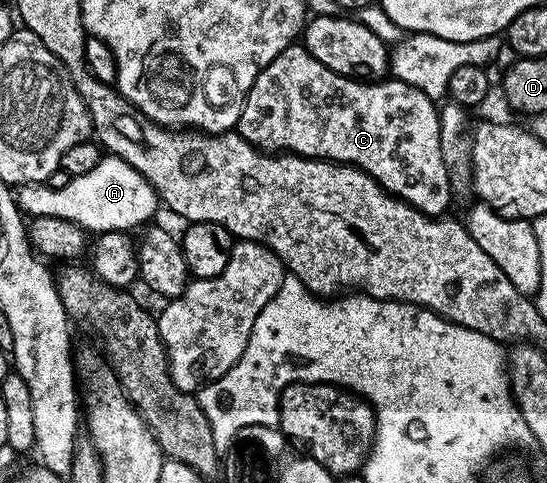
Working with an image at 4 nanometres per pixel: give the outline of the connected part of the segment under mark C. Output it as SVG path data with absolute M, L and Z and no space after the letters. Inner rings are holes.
M294 43L287 46L257 76L255 83L251 87L251 91L247 95L247 99L243 103L243 111L239 115L235 129L243 139L247 139L247 143L251 143L256 149L266 153L274 155L280 152L295 153L299 157L316 157L326 161L339 161L342 165L353 165L355 168L363 170L367 175L374 177L394 197L407 202L408 205L414 205L416 209L421 213L426 213L429 217L439 217L450 212L449 200L454 200L455 194L449 182L447 163L443 163L443 151L441 150L441 114L435 102L428 98L423 91L417 90L405 82L396 79L359 81L355 77L344 77L342 73L331 71L331 67L323 67L323 63L319 63L319 59L315 59L315 55L311 55L305 50L304 44Z

